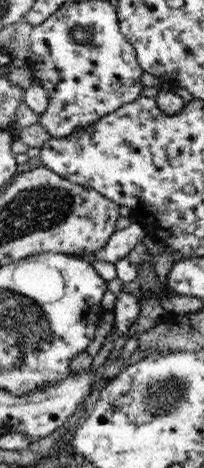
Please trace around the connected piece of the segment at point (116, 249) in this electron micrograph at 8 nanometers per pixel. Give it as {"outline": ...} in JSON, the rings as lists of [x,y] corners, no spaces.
{"outline":[[[133,219],[130,226],[124,230],[115,231],[109,237],[106,245],[101,250],[94,252],[95,260],[105,260],[105,262],[115,264],[117,260],[127,257],[135,244],[143,239],[145,234],[145,226]]]}

